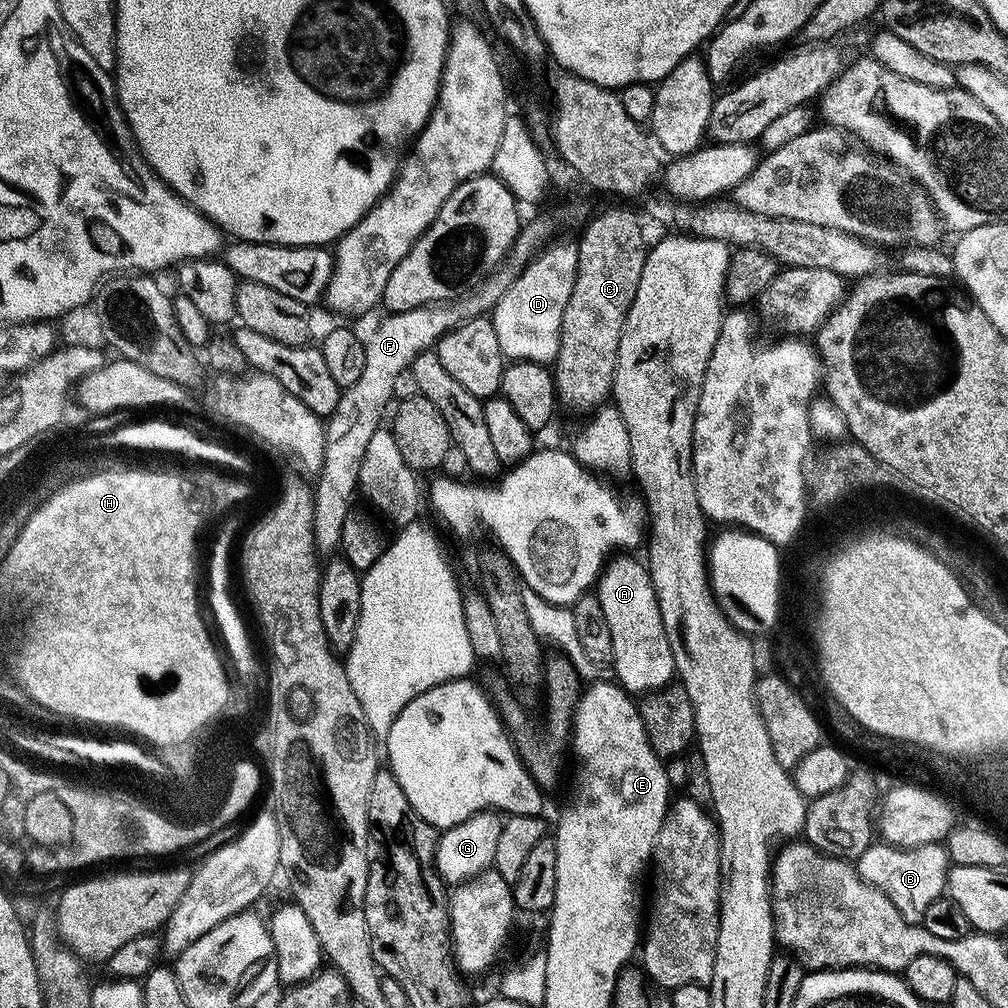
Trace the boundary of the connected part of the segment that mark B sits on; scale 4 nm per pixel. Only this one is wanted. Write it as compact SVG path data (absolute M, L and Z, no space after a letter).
M873 842L855 861L855 866L864 881L887 894L904 920L920 922L923 921L926 906L945 895L950 852L939 843L920 848L898 848L885 842Z

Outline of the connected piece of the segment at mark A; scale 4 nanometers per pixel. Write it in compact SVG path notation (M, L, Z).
M620 554L609 559L600 573L598 595L602 614L606 614L606 624L610 626L611 641L614 642L610 667L616 671L615 679L629 694L647 694L673 683L676 663L662 622L662 610L658 606L652 575L641 561L639 564L632 556L635 555Z

